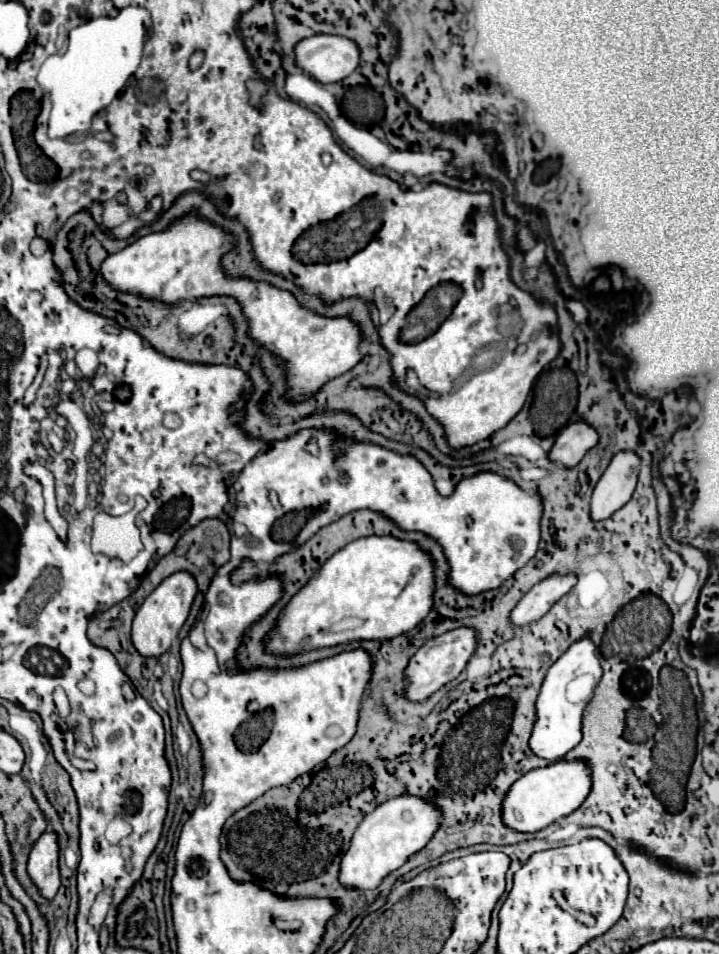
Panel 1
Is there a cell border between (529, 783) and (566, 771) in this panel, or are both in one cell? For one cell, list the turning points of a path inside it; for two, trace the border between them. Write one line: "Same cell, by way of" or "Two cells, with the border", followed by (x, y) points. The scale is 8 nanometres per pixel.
Same cell, by way of (550, 787)

